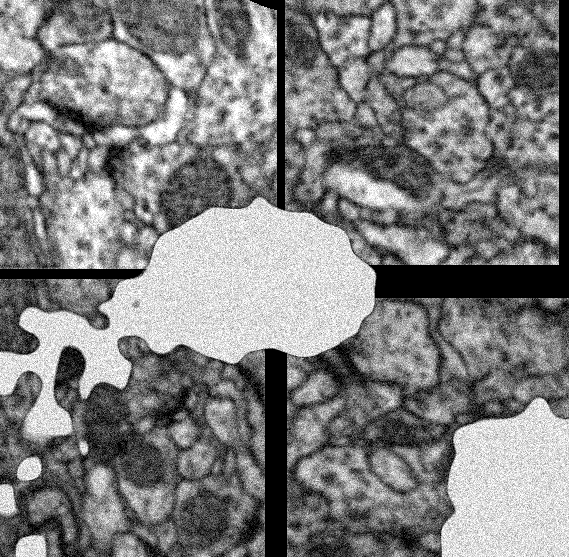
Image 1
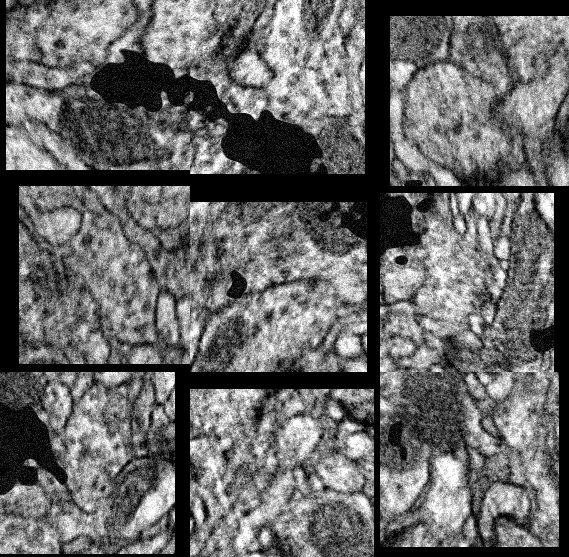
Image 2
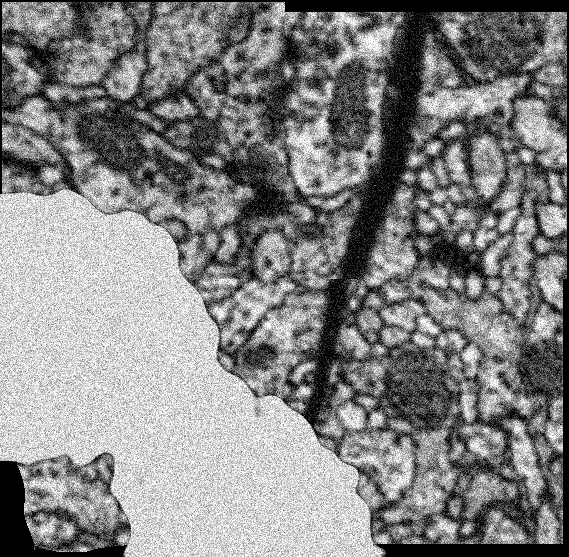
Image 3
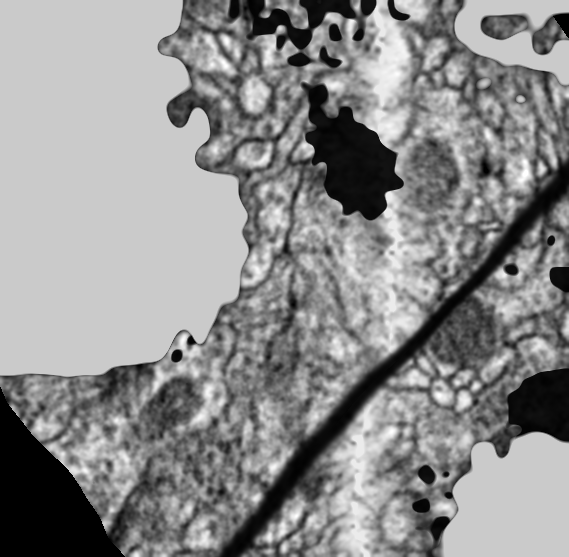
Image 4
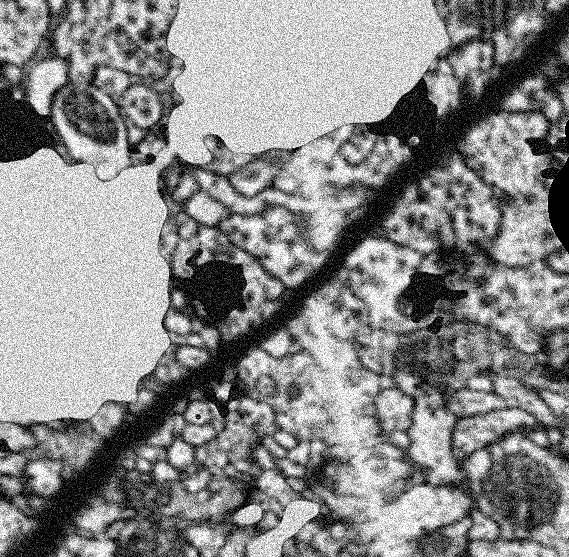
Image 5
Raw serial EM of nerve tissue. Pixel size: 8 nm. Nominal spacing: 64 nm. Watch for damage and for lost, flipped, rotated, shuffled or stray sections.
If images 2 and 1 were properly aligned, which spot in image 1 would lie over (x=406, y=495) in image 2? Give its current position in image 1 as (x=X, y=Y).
(x=140, y=508)

